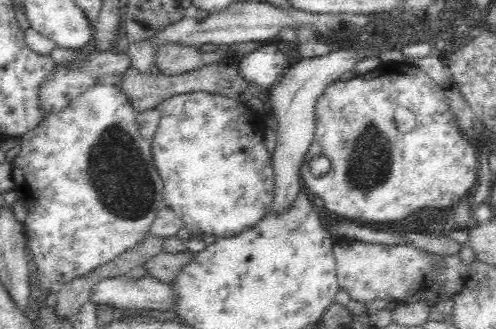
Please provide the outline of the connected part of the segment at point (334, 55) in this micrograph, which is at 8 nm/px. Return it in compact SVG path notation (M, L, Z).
M342 49L342 51L330 51L322 56L300 58L297 63L288 65L282 73L280 82L269 89L268 111L278 119L278 129L275 131L277 146L274 153L271 153L275 173L273 209L286 209L286 205L290 205L301 193L300 163L314 135L314 113L318 96L344 73L354 70L360 61L379 58L377 52L361 53L359 50Z

